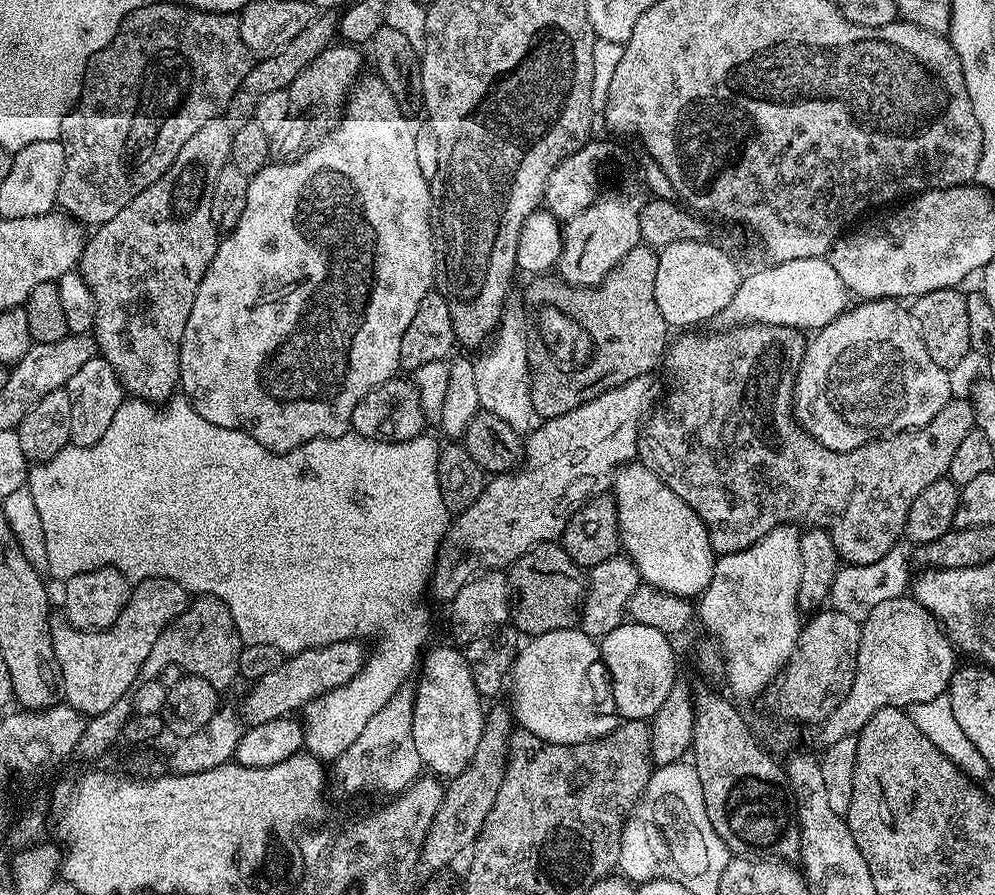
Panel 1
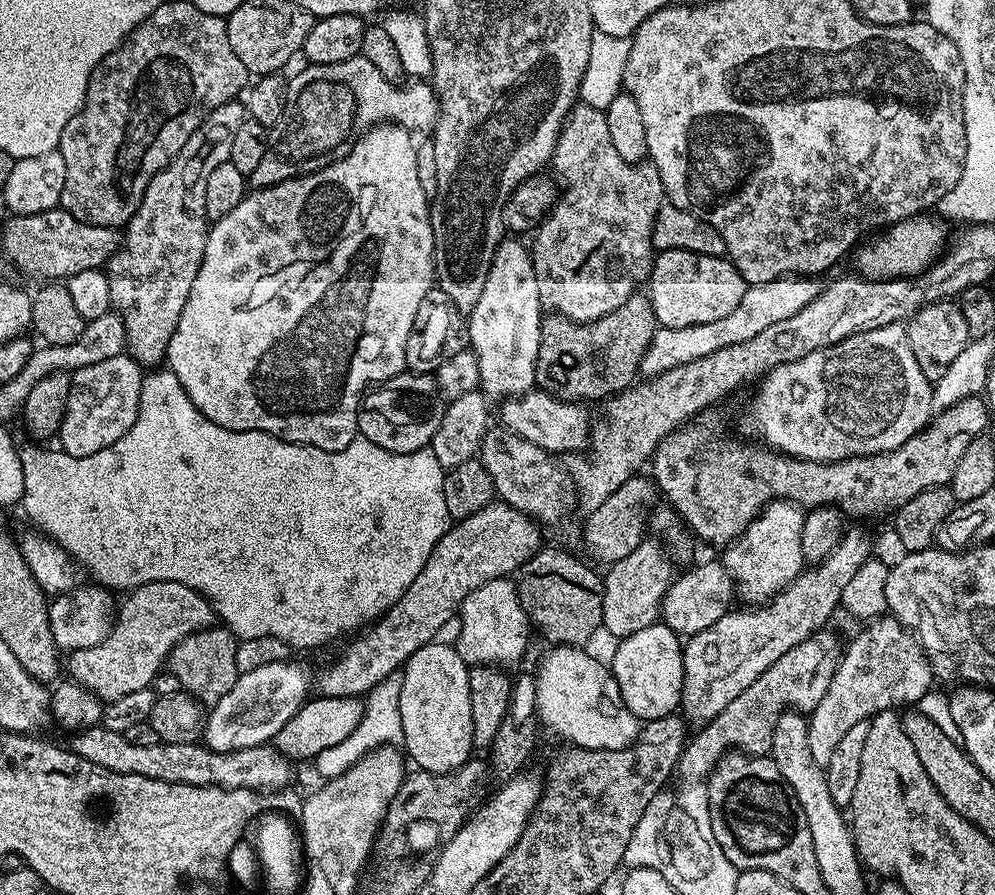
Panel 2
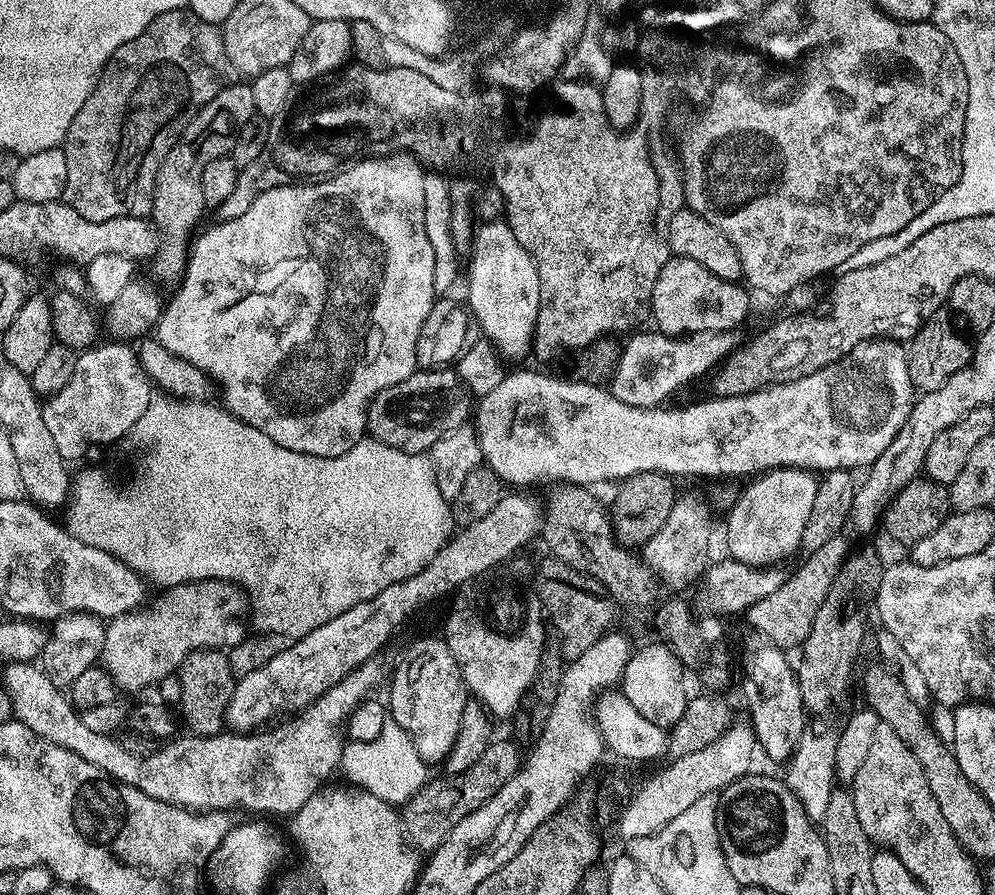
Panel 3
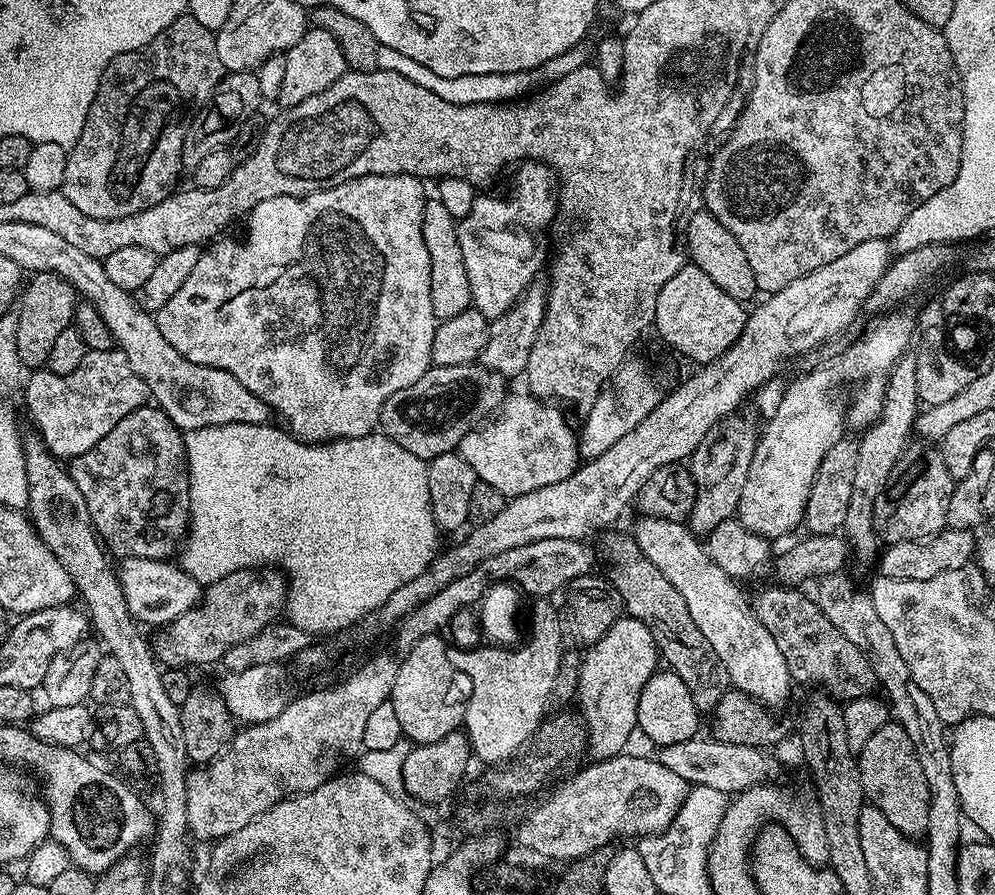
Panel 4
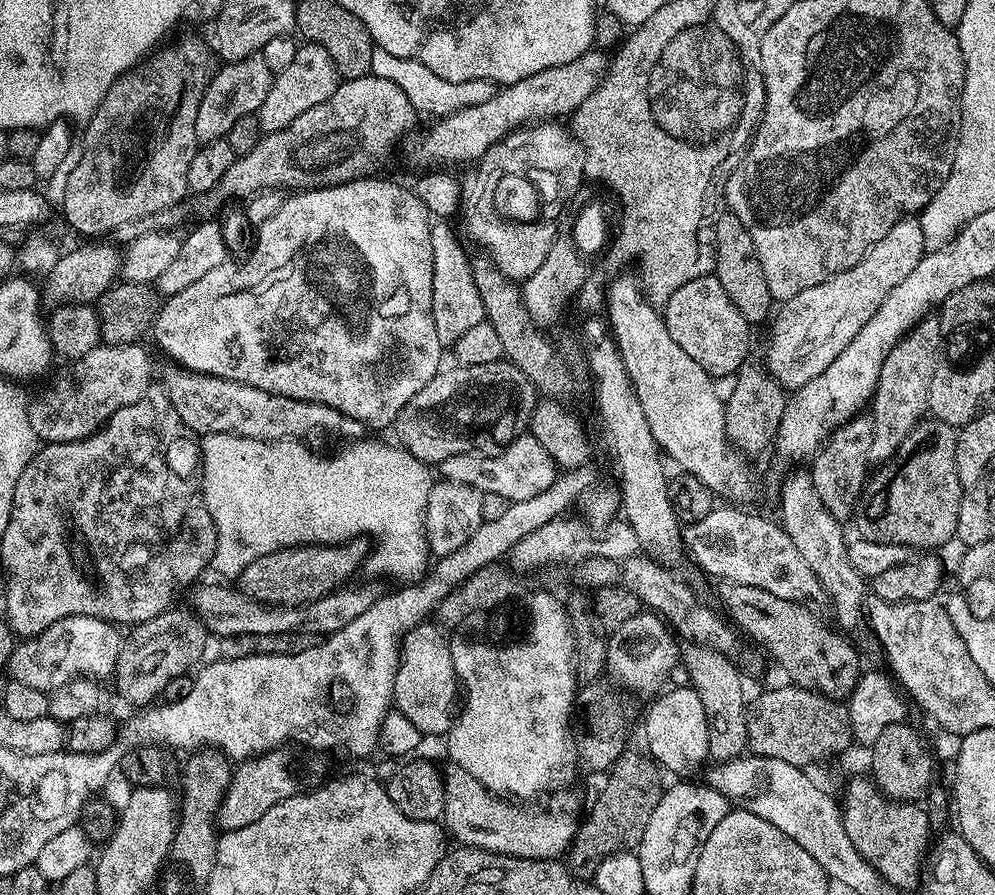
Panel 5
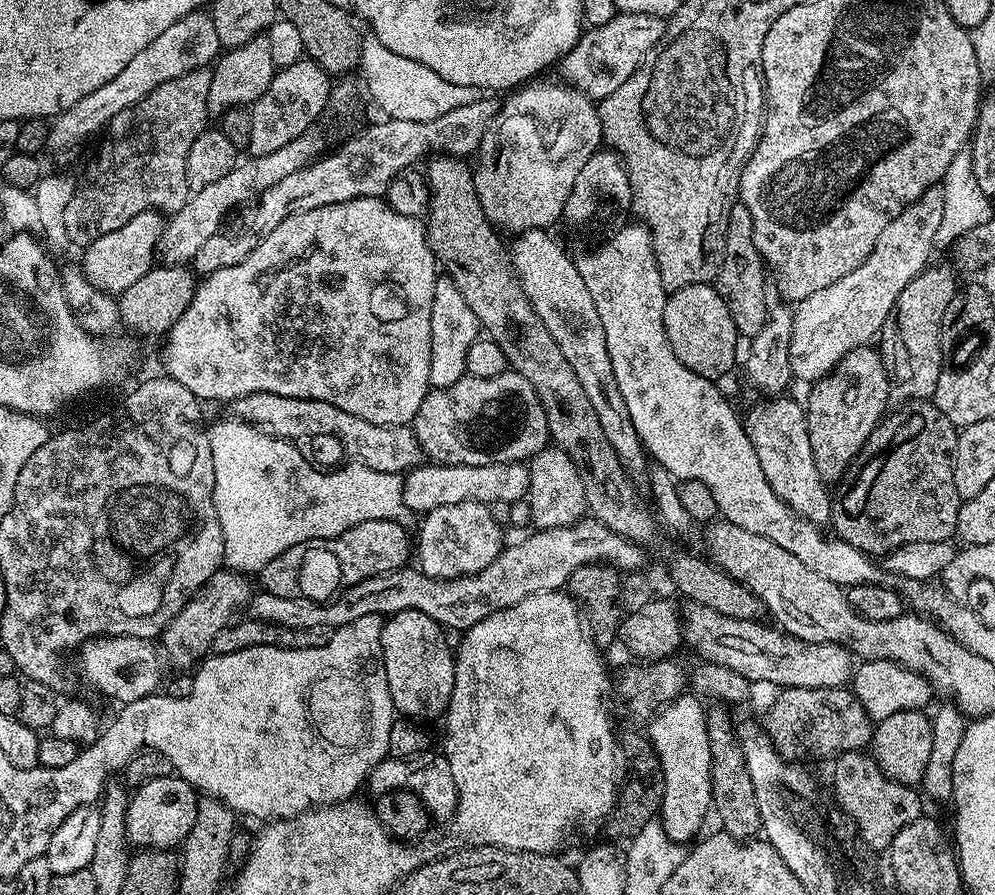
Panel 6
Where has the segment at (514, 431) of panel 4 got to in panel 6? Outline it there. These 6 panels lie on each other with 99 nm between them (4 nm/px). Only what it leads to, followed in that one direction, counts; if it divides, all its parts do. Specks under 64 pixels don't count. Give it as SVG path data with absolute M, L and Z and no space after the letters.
M421 462L403 477L404 506L409 513L423 514L438 506L450 506L454 502L510 502L523 501L528 495L528 470L523 463L487 464L486 466L462 466L461 464L437 464Z

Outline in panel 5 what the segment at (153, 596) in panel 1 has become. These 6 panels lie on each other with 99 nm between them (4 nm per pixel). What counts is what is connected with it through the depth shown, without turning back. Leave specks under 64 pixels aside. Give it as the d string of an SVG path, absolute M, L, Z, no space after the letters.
M364 538L349 540L347 544L296 544L293 548L274 550L270 554L262 554L262 558L254 558L254 562L250 562L250 566L246 566L246 570L240 572L238 587L241 592L263 604L298 606L314 602L328 592L335 592L337 588L347 585L353 579L351 576L359 568L365 567L369 555L370 544Z

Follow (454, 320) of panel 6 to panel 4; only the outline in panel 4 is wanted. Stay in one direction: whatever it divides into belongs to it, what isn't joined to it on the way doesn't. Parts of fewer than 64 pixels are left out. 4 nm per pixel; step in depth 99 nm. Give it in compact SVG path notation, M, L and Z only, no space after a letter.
M425 199L422 242L426 242L426 250L430 254L430 306L434 306L437 321L453 320L472 307L470 278L466 278L466 262L462 262L462 246L458 246L457 223L442 201Z

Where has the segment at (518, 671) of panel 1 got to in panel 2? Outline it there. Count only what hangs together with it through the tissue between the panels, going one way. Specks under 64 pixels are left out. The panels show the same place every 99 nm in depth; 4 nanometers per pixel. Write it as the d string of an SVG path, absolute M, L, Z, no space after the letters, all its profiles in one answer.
M562 644L552 646L544 652L539 660L536 672L536 684L534 683L534 693L536 700L536 715L539 723L549 728L552 732L557 732L564 740L569 740L569 745L578 748L589 748L590 750L622 750L635 742L637 734L640 733L642 724L637 720L630 710L623 704L613 700L613 708L608 708L612 700L608 697L608 688L610 692L610 672L607 667L604 668L591 656L584 652L583 647Z

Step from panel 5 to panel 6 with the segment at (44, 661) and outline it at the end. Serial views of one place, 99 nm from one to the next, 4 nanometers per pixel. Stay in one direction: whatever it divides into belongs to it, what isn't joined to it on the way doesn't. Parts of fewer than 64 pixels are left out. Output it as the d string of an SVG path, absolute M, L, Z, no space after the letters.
M97 636L95 640L81 644L78 655L81 678L90 687L97 688L102 695L117 700L117 705L120 706L153 695L159 689L156 687L159 686L160 679L161 684L165 679L165 661L161 649L152 640L143 640L137 636Z

